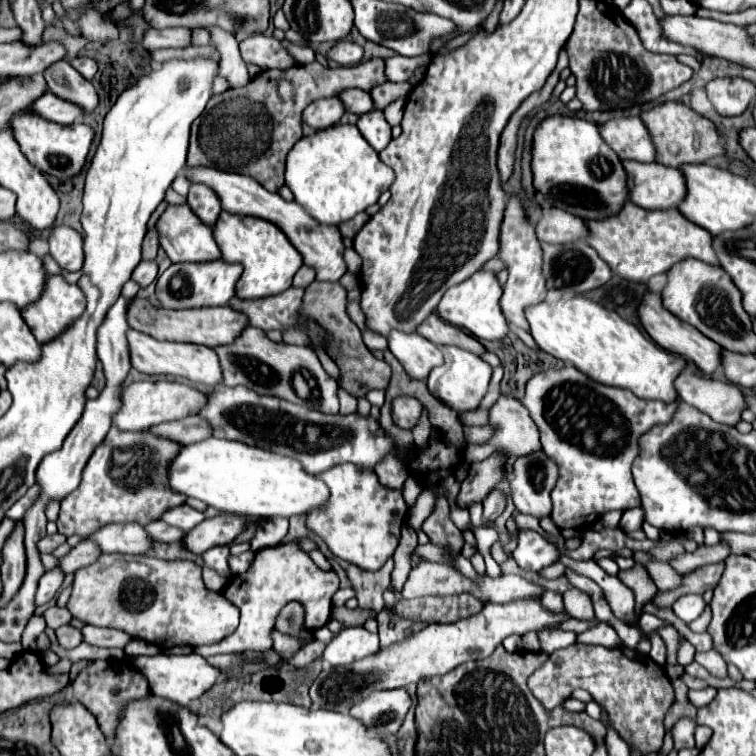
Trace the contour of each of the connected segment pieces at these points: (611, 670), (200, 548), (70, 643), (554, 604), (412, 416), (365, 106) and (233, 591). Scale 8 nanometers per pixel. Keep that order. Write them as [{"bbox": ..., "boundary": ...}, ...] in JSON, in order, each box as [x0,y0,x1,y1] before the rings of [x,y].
[{"bbox":[530,644,674,754],"boundary":[[[572,644],[550,654],[548,662],[530,676],[530,690],[536,692],[546,708],[562,704],[576,688],[588,690],[594,702],[606,708],[612,728],[642,754],[662,748],[664,716],[674,702],[674,690],[664,666],[656,664],[650,656],[628,648]]]},{"bbox":[182,514,246,554],"boundary":[[[218,514],[214,518],[206,518],[196,528],[186,532],[182,538],[182,546],[192,554],[204,554],[214,546],[230,544],[246,526],[246,518],[234,514]]]},{"bbox":[56,626,82,648],"boundary":[[[62,626],[56,630],[56,638],[58,638],[58,644],[62,648],[76,648],[80,642],[82,642],[82,634],[80,630],[72,628],[72,626]]]},{"bbox":[542,590,564,612],"boundary":[[[546,590],[544,594],[542,594],[542,606],[544,608],[550,608],[552,612],[554,610],[562,610],[564,608],[564,604],[562,604],[562,594],[560,592],[554,592],[554,590]]]},{"bbox":[392,398,422,430],"boundary":[[[396,398],[394,408],[392,408],[392,420],[396,426],[404,430],[412,430],[422,416],[422,406],[416,398]]]},{"bbox":[340,88,374,114],"boundary":[[[358,88],[354,90],[344,90],[340,94],[340,100],[346,104],[346,112],[352,112],[352,114],[368,114],[374,110],[374,100],[370,96],[370,92],[362,92]]]},{"bbox":[194,540,338,658],"boundary":[[[298,540],[288,544],[278,544],[272,548],[262,548],[256,552],[254,562],[242,576],[232,576],[224,586],[222,594],[238,606],[240,610],[240,626],[236,632],[212,646],[198,646],[194,648],[196,654],[208,658],[214,654],[232,654],[232,652],[264,652],[272,648],[270,630],[274,628],[274,618],[282,610],[282,606],[290,600],[298,600],[306,608],[306,628],[314,632],[316,628],[324,626],[330,620],[332,610],[332,596],[338,590],[338,576],[334,570],[318,568],[306,552],[298,546]]]}]

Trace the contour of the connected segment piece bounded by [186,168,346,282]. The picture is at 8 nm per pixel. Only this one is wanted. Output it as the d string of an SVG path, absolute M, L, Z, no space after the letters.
M186 168L186 176L190 182L208 184L214 192L218 192L222 200L222 208L228 210L230 214L256 216L256 218L264 218L276 224L288 236L294 248L302 254L304 264L314 268L316 280L336 282L340 276L346 274L344 242L342 242L338 228L318 224L314 218L310 218L310 214L298 202L286 202L276 192L268 192L266 188L262 188L254 178L242 176L242 174L228 174L228 172L220 172L214 168Z

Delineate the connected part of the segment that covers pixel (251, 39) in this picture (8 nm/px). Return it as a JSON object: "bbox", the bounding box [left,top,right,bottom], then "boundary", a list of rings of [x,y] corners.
{"bbox":[240,34,296,70],"boundary":[[[264,34],[248,36],[246,40],[240,42],[240,52],[246,62],[256,64],[262,70],[266,68],[284,70],[296,64],[294,58],[282,48],[282,44],[274,36],[264,36]]]}

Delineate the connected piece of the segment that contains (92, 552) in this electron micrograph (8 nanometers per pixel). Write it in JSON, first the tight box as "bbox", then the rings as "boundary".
{"bbox":[58,542,98,574],"boundary":[[[80,542],[78,546],[74,546],[66,556],[58,558],[58,568],[64,572],[64,574],[70,574],[70,572],[76,572],[78,568],[82,566],[88,566],[92,564],[96,558],[98,558],[98,548],[94,548],[92,542]]]}

